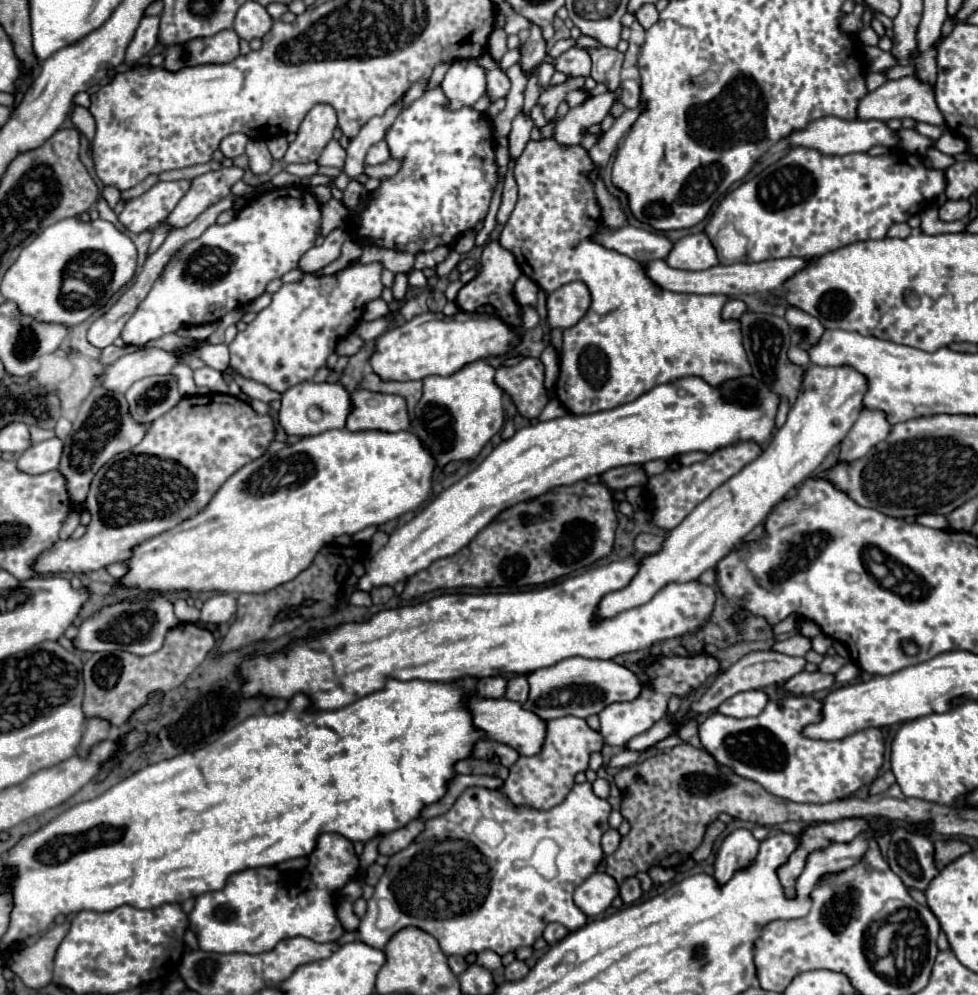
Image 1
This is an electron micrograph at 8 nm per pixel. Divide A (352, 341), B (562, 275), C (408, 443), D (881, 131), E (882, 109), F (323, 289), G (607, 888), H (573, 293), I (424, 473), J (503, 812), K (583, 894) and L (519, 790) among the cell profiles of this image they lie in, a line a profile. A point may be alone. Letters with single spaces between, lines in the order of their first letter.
A
B
C I
D
E
F
G K
H
J
L

